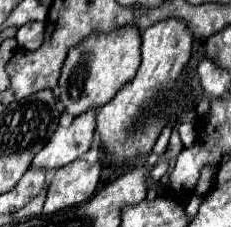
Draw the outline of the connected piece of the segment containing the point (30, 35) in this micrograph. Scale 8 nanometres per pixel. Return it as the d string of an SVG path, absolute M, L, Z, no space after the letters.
M32 21L32 23L22 25L18 29L18 35L16 35L18 47L22 47L26 51L38 49L42 45L42 41L44 41L44 33L46 33L46 27L40 21Z

